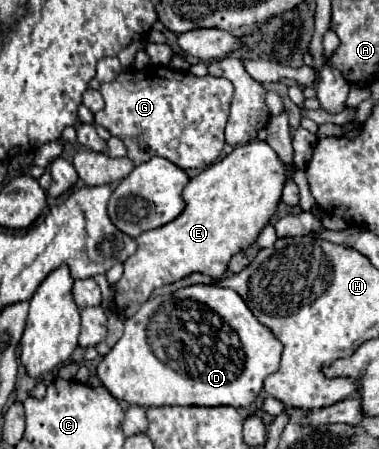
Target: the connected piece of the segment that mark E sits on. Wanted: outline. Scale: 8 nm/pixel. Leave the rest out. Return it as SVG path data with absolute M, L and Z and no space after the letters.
M260 140L236 146L228 156L224 156L210 168L202 170L200 174L196 174L182 190L182 198L186 204L184 212L176 220L172 220L160 228L142 232L136 238L138 250L134 256L130 256L126 260L124 276L118 280L118 284L112 286L116 314L120 314L122 318L134 316L136 310L140 308L140 304L150 298L154 288L178 282L180 278L184 278L192 272L204 272L204 274L212 276L214 280L218 280L226 272L230 258L238 252L250 248L254 244L254 240L258 238L258 232L268 224L268 220L274 214L278 200L282 196L284 180L286 180L286 172L284 172L282 162L278 160L276 152L266 142L260 142Z

